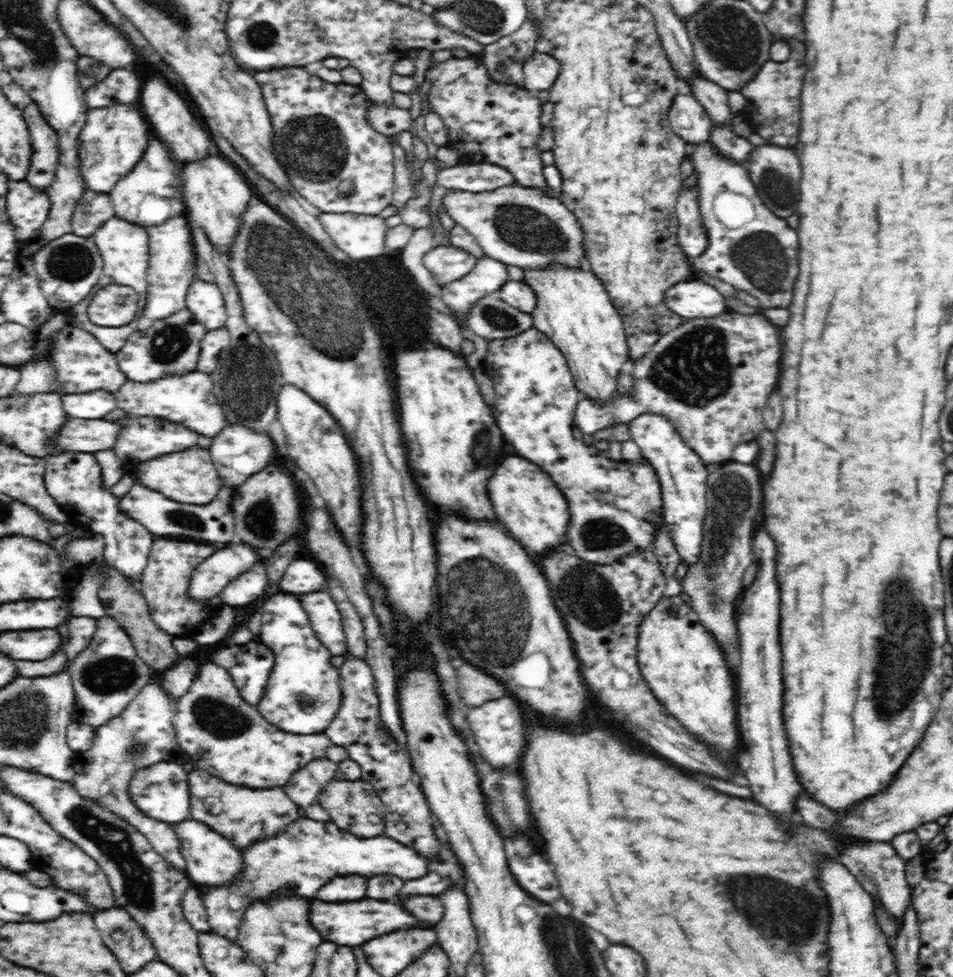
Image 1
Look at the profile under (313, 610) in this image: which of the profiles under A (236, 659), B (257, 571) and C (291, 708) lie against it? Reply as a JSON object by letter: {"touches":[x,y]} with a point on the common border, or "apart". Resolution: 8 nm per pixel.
{"A":"apart","B":"apart","C":{"touches":[311,627]}}

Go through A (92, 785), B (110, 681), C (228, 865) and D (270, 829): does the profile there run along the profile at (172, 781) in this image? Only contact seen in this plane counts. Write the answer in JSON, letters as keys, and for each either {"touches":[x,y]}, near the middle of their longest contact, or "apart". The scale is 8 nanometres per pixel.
{"A":{"touches":[133,800]},"B":"apart","C":{"touches":[181,821]},"D":{"touches":[188,794]}}

